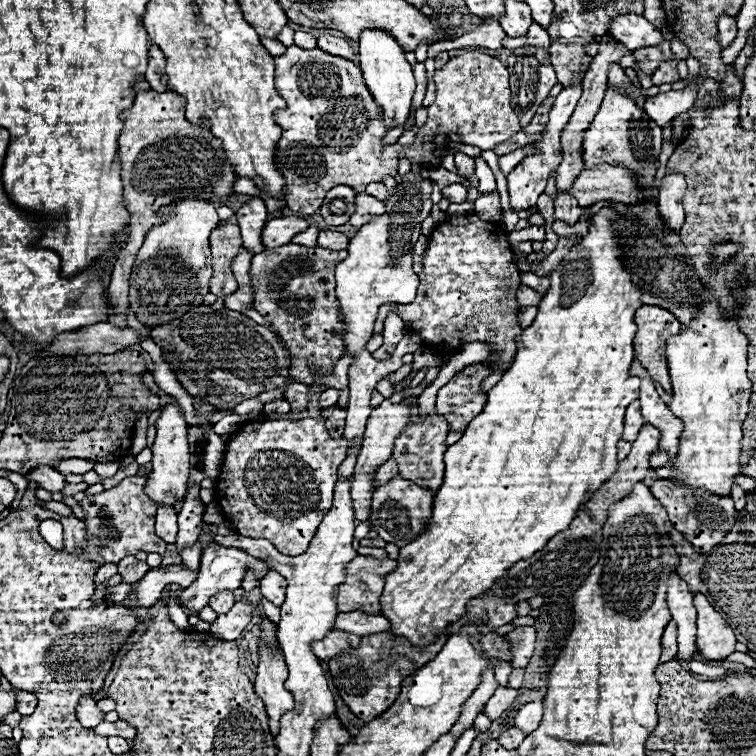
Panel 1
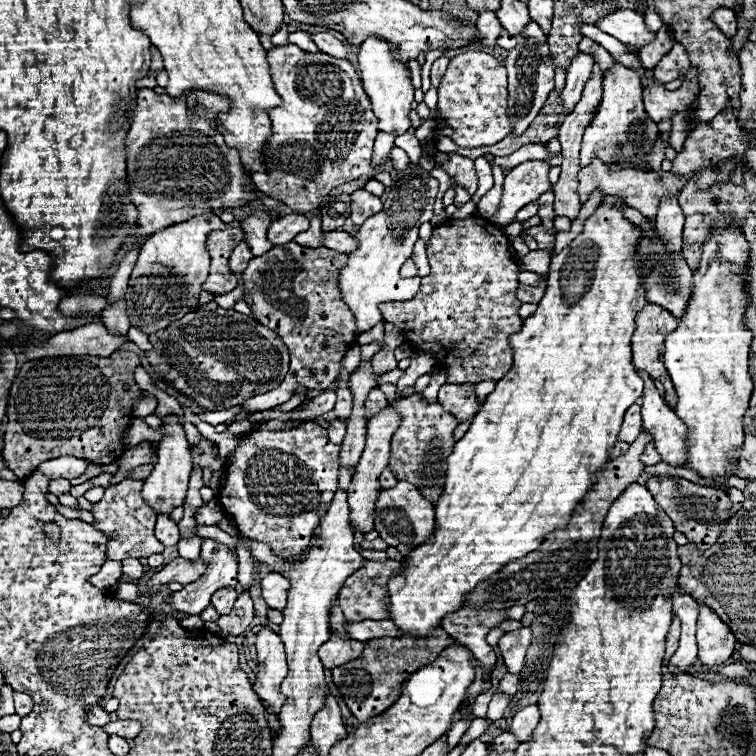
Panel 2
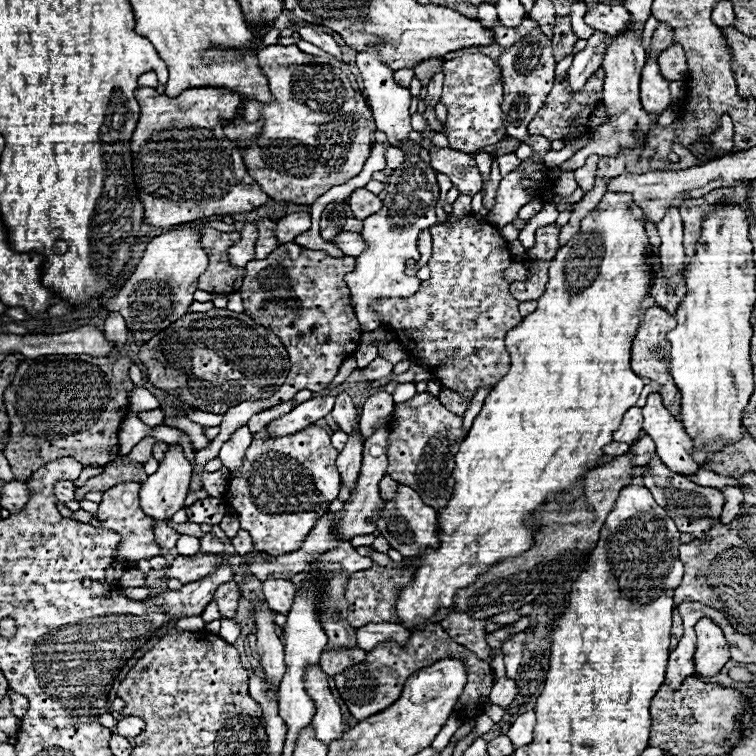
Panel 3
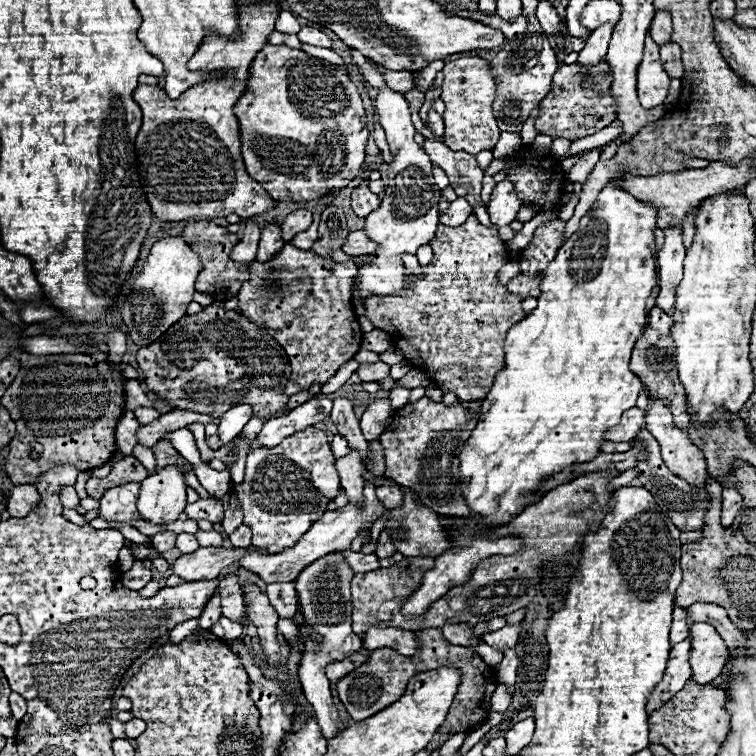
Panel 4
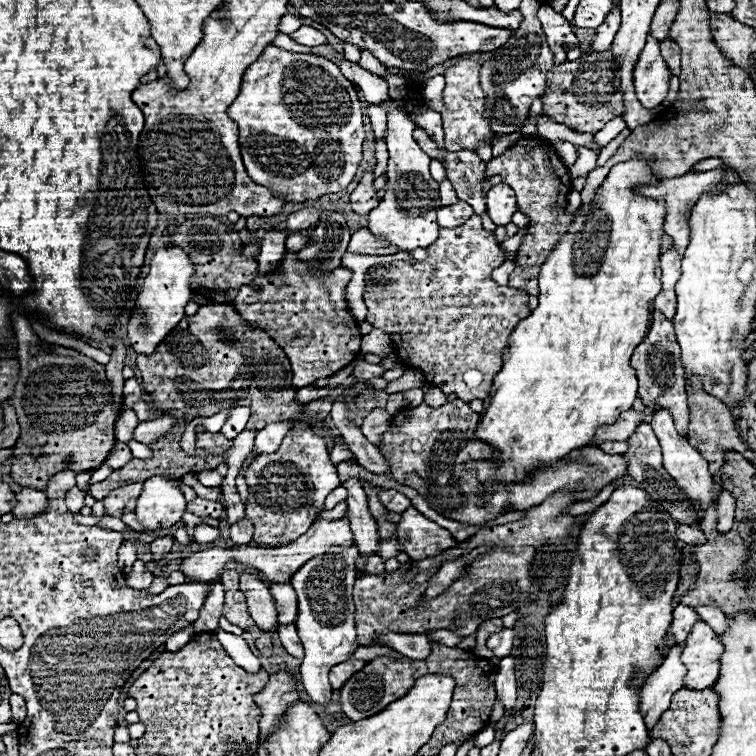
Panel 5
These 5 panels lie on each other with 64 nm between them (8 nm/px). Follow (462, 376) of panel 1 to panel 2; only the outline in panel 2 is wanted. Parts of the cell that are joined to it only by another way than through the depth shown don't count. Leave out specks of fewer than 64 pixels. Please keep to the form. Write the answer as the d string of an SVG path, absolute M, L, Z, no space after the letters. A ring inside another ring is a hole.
M444 384L438 392L438 404L442 404L446 408L446 412L454 414L460 422L470 420L478 406L476 394L474 394L474 386L466 384L466 386L458 386L458 384Z

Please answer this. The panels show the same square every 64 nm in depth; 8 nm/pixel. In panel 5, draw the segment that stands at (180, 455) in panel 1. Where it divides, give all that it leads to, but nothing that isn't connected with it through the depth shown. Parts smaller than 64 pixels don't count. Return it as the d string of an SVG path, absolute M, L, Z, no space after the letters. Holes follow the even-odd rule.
M154 476L144 482L144 490L138 498L134 514L146 532L170 528L182 520L186 500L176 484L178 480L162 476Z

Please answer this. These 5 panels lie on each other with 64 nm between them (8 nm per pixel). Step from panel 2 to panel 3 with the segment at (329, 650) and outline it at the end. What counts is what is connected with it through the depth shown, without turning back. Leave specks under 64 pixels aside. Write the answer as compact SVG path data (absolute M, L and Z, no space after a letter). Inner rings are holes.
M344 648L344 650L324 650L320 658L320 666L328 676L336 676L344 672L346 668L358 664L366 658L366 652L362 648Z

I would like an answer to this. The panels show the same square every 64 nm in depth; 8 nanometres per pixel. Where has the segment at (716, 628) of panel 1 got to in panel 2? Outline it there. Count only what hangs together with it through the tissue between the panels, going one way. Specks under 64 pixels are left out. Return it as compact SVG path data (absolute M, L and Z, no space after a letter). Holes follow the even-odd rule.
M704 604L700 606L696 638L698 638L698 660L706 670L718 668L734 654L734 644L736 644L734 634Z

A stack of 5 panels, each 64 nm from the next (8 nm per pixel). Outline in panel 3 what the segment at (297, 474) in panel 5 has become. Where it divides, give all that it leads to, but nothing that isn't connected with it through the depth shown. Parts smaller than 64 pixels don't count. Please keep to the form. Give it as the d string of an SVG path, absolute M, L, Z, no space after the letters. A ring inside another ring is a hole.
M314 424L276 440L252 440L244 456L242 474L230 478L224 500L230 506L234 504L240 524L250 532L258 552L280 556L302 544L310 528L314 528L316 520L328 512L330 502L338 496L340 476L334 464L336 456L338 452L332 448L328 432Z

